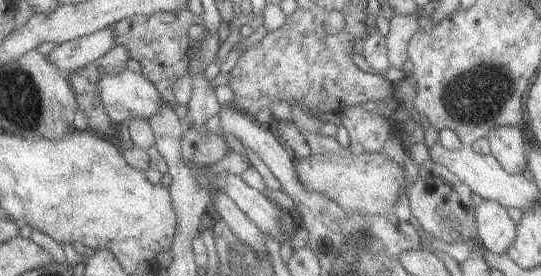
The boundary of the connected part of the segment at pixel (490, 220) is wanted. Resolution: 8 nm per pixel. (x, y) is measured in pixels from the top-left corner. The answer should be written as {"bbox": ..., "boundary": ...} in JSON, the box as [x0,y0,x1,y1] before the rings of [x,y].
{"bbox":[475,199,516,255],"boundary":[[[483,199],[479,206],[475,206],[476,236],[483,248],[496,255],[505,254],[516,237],[516,223],[509,216],[508,209],[498,202]]]}

